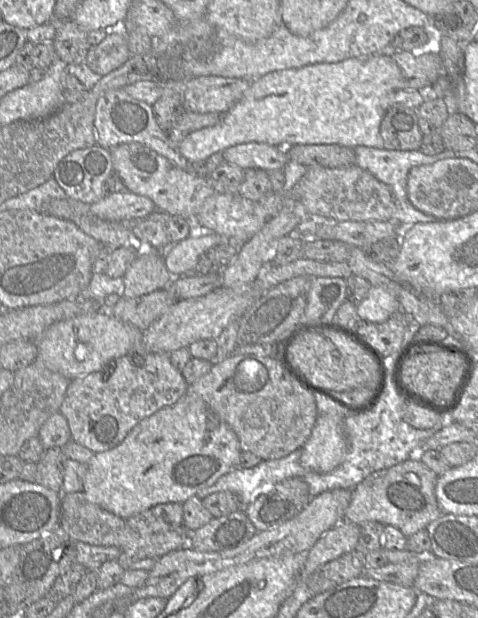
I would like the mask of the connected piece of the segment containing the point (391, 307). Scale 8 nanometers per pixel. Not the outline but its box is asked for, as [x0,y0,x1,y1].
[356,286,401,323]

